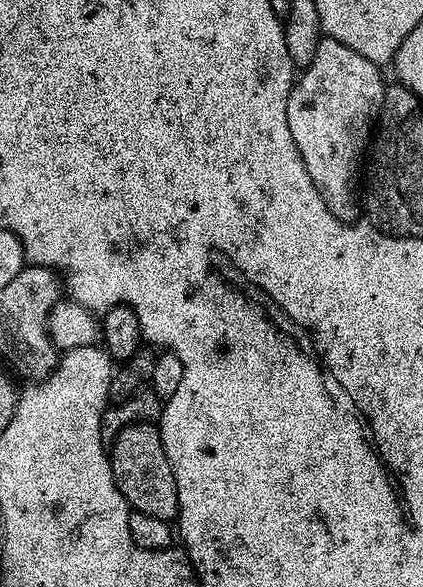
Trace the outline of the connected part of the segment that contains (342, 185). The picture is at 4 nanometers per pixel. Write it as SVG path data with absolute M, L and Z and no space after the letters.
M326 36L320 37L317 52L313 52L313 60L302 67L297 81L291 87L289 96L289 132L293 132L293 144L297 144L297 152L301 152L301 160L305 164L305 172L309 172L309 180L321 192L321 200L342 222L354 223L361 214L361 174L359 178L359 161L364 161L373 127L379 117L379 109L383 107L383 91L385 81L378 65L365 56L353 52L353 48L345 48L337 40Z

